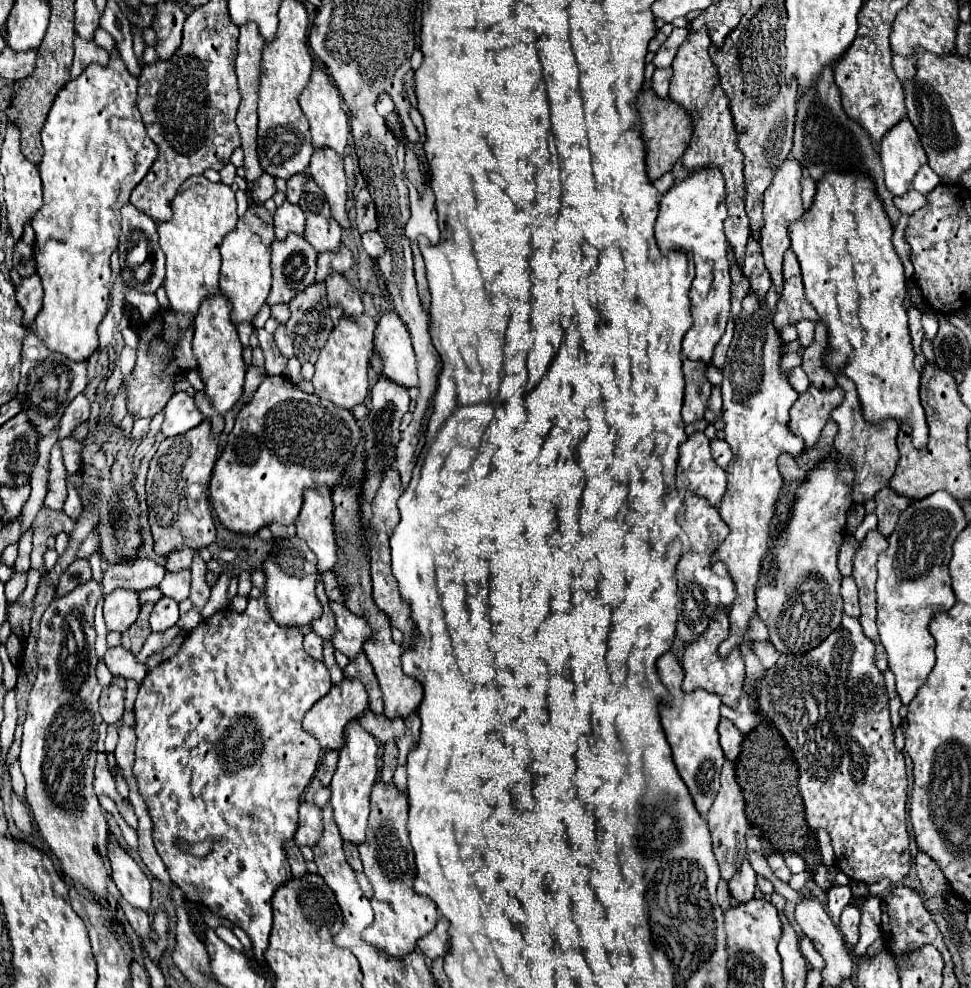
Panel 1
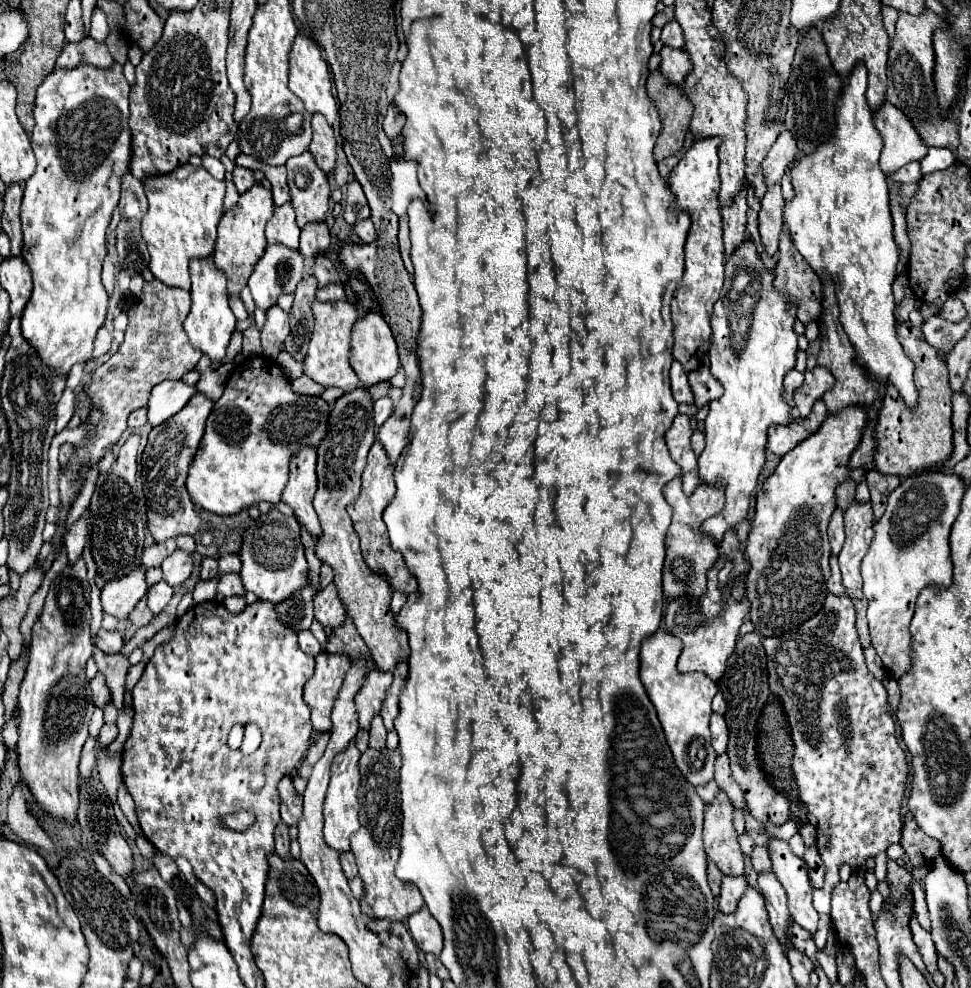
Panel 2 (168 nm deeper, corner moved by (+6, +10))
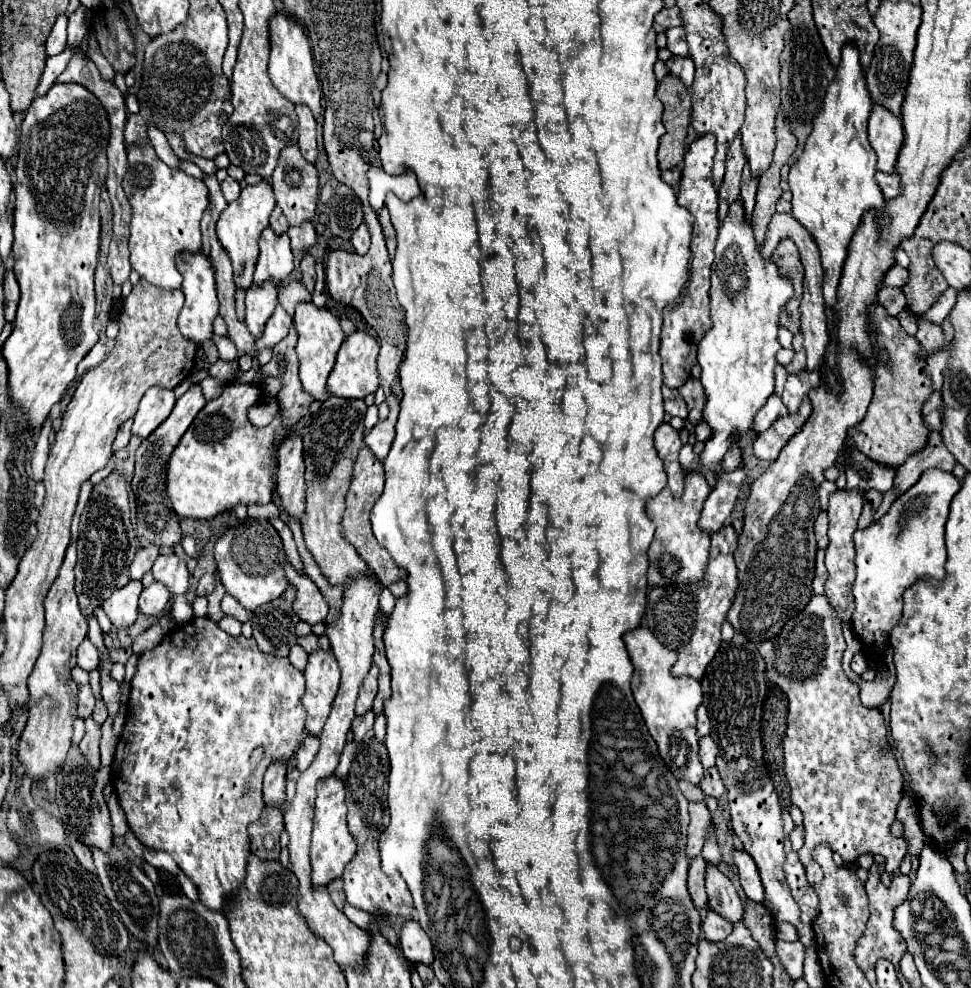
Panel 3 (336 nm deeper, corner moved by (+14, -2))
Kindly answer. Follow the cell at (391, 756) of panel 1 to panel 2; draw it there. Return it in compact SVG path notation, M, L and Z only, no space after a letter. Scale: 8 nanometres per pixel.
M375 716L373 722L371 722L371 730L369 730L369 746L375 748L375 750L381 750L385 748L385 742L387 742L387 730L383 726L383 720L381 716Z

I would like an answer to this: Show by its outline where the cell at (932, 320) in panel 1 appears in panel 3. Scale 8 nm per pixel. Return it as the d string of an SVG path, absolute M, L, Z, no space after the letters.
M939 350L937 354L931 354L931 356L927 358L925 372L927 372L927 376L931 378L933 390L941 390L941 386L943 386L943 374L945 374L945 370L947 370L947 360L949 360L949 350L947 350L947 352Z

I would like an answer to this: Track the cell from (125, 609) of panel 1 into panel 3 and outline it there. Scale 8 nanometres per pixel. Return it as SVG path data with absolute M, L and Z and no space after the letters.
M129 580L127 586L115 590L105 602L103 610L111 618L113 626L117 628L127 628L135 622L139 608L137 608L137 598L141 594L143 586L139 580Z

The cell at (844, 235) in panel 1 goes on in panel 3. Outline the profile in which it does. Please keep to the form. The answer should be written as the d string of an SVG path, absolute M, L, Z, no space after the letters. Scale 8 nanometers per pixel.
M849 42L841 50L841 62L829 90L825 92L823 108L813 120L813 132L809 134L799 158L791 164L787 178L793 192L791 214L809 230L821 252L823 294L829 308L837 302L835 292L847 258L847 246L863 212L867 208L875 208L881 214L885 204L885 198L873 178L877 172L877 156L867 140L867 118L871 114L871 106L873 102L865 86L859 50Z

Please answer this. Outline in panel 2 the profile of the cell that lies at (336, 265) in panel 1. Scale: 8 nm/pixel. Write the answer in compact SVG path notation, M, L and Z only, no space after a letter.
M321 222L321 224L307 224L301 230L299 252L305 258L313 258L313 256L325 252L329 248L329 242L331 242L331 236L329 236L329 228L327 228L325 222Z

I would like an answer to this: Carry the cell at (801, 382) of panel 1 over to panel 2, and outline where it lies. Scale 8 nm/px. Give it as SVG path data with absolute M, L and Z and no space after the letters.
M791 370L787 376L785 376L785 400L787 400L787 404L791 406L791 408L795 408L795 404L793 404L793 390L795 388L799 388L801 384L803 384L803 374L799 372L799 370Z

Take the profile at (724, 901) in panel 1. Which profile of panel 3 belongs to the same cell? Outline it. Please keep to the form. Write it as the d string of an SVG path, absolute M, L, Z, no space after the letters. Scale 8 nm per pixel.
M695 856L689 862L689 878L687 878L687 888L689 888L689 896L693 898L693 904L697 906L697 910L705 910L707 908L707 894L705 894L705 868L707 862L703 856Z

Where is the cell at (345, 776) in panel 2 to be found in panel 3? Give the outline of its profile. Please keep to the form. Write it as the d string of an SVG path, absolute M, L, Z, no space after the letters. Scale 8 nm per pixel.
M335 776L321 780L317 784L315 798L315 816L313 816L313 836L311 836L311 882L313 886L327 886L343 874L345 866L351 862L357 852L357 842L347 830L347 806L345 806L345 788L343 782Z

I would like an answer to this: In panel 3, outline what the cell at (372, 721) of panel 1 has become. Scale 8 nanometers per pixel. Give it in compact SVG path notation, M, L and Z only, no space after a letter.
M373 664L369 668L367 678L363 680L363 684L359 688L359 698L357 698L357 708L355 708L355 714L357 716L363 716L367 710L371 710L373 700L375 700L375 694L377 694L377 676L379 676L379 670Z

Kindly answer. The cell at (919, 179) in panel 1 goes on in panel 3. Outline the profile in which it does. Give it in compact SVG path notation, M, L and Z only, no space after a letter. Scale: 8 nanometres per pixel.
M875 172L875 182L879 184L885 200L891 200L899 196L901 186L899 186L899 176L897 174L885 174L885 172Z

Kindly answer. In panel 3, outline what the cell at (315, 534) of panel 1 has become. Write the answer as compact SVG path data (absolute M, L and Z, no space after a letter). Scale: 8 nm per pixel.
M291 434L279 446L277 464L277 492L287 514L301 518L305 512L305 462L301 436Z

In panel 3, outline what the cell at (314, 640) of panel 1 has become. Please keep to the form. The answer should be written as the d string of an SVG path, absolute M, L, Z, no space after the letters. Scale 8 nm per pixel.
M293 646L291 648L291 652L289 652L289 662L297 668L297 670L305 670L305 666L307 666L307 652L301 648L301 646Z

